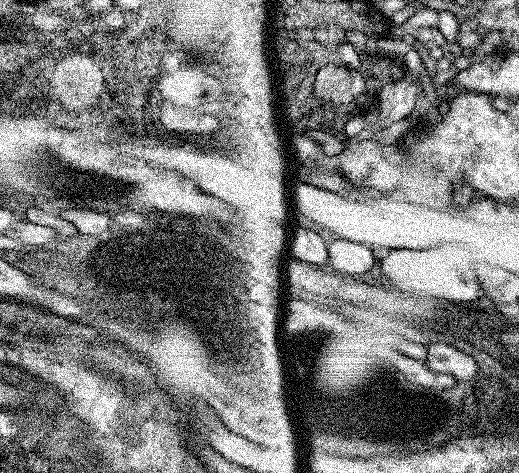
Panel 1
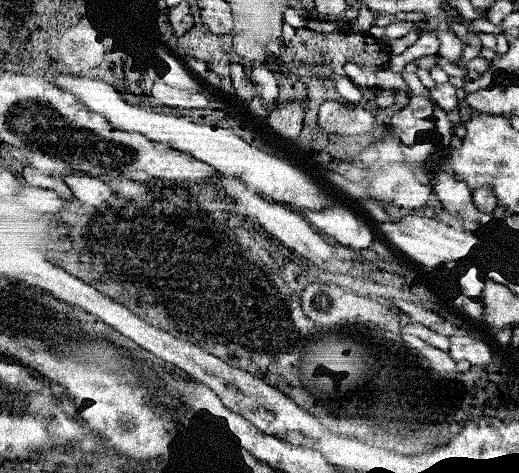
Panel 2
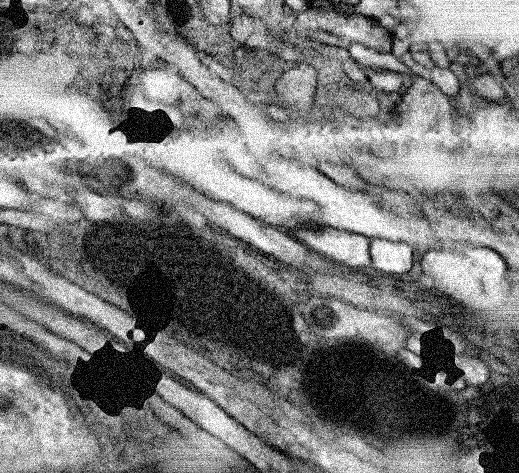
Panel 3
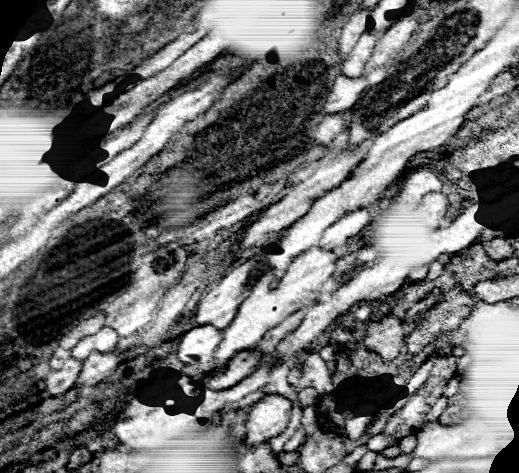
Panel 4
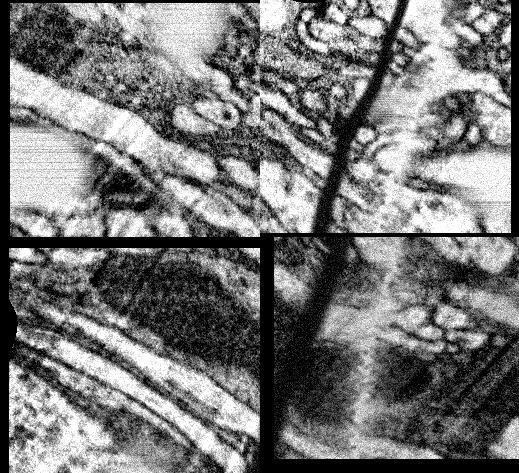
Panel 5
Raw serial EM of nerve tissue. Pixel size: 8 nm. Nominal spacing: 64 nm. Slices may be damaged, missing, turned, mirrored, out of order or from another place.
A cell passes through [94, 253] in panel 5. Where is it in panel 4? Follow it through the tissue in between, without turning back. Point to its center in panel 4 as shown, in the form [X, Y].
[351, 30]

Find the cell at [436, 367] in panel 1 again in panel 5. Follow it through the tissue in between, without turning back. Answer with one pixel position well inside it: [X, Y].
[473, 341]

